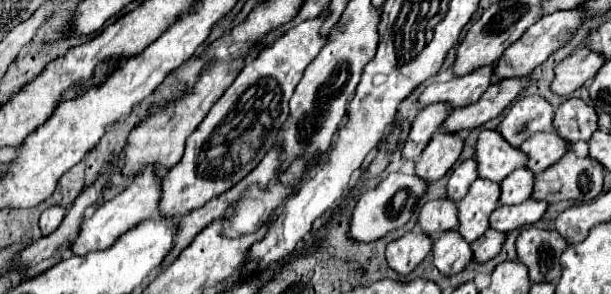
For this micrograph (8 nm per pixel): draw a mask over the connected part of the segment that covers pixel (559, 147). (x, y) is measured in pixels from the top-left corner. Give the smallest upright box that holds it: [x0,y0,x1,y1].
[522,131,568,173]

